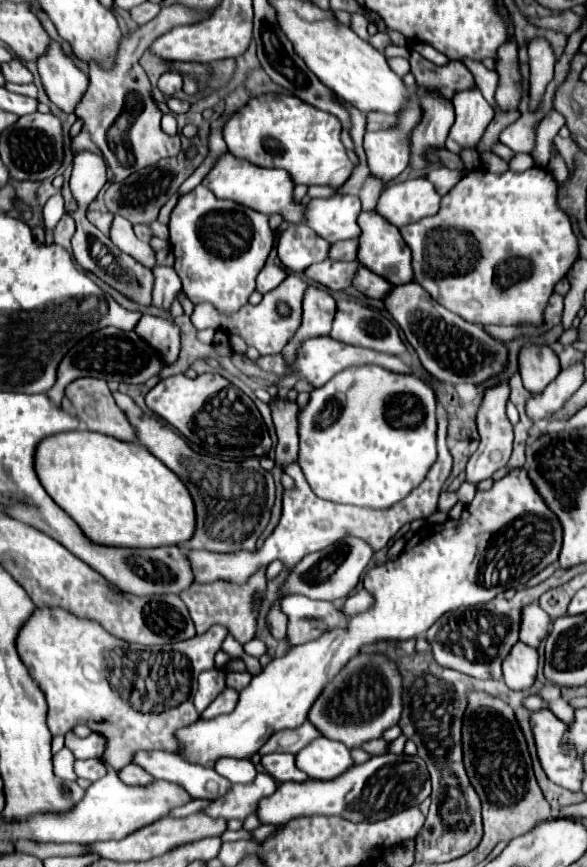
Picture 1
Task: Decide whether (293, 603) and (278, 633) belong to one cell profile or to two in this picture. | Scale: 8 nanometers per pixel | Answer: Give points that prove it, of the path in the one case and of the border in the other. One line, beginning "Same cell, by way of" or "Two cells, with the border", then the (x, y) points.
Two cells, with the border (279, 600), (280, 610), (287, 616), (288, 619), (287, 638)

